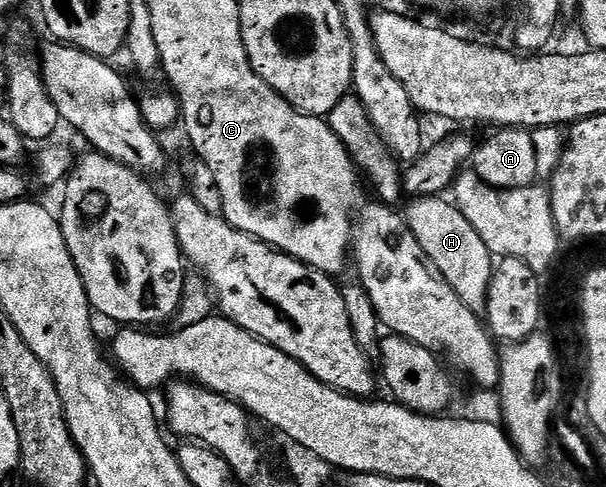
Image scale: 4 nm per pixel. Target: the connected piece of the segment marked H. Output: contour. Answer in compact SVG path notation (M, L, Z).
M441 196L431 198L414 198L403 210L403 217L408 222L419 248L429 257L429 262L439 268L439 276L455 288L455 296L471 308L471 312L484 315L487 308L487 292L493 279L495 256L483 244L483 236L471 228L471 220L452 201L444 202Z

